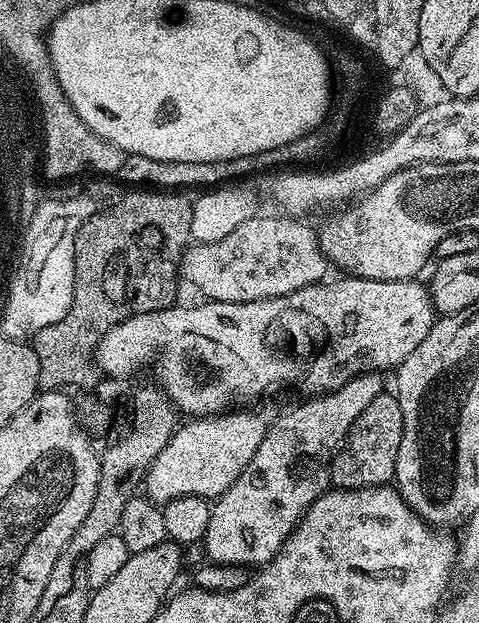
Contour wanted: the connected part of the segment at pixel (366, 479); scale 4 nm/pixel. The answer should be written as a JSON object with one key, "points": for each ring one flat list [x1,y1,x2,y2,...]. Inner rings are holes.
{"points":[[382,393,362,409,358,421,348,431,348,437,333,454,330,483,333,488,356,491,359,487,382,487,393,482,396,473,398,445,402,445,402,405,395,394]]}

